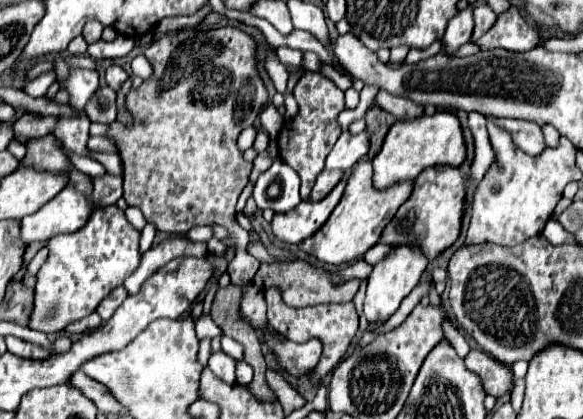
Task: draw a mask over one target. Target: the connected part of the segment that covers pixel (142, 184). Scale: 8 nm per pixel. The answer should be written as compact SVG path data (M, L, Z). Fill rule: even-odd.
M220 27L210 29L184 29L176 35L168 33L154 41L146 51L146 59L154 69L152 83L142 83L138 89L130 89L126 93L126 109L132 115L132 125L126 127L120 121L110 123L106 137L116 143L118 155L124 165L124 199L128 205L138 207L146 221L156 225L156 231L164 233L186 233L198 225L222 225L232 233L232 241L236 241L236 257L228 265L230 281L242 285L242 315L260 331L274 333L274 329L264 329L266 325L266 299L260 287L254 287L254 275L260 263L248 255L244 249L248 245L248 233L240 229L234 221L234 207L248 185L248 177L252 173L252 163L244 161L242 151L236 145L236 139L242 129L250 127L264 103L268 101L266 87L256 73L254 47L250 35L238 31L236 27Z

